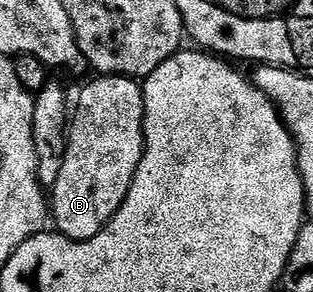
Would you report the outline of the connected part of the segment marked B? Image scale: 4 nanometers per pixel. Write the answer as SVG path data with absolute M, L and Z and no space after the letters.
M100 75L93 83L86 84L80 91L80 100L74 103L74 114L68 129L66 162L58 173L58 181L54 181L50 188L50 219L53 224L56 222L55 230L79 243L97 235L112 220L114 213L118 213L122 201L126 201L126 193L130 193L143 152L143 86L126 75Z

